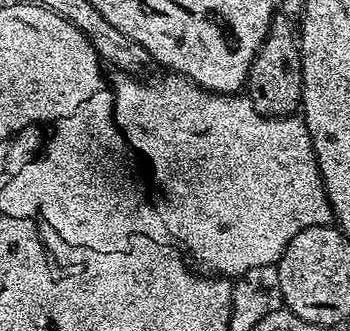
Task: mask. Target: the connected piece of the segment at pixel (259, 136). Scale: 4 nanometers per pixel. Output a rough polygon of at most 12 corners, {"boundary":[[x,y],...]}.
{"boundary":[[122,75],[169,223],[232,280],[333,225],[299,113]]}

